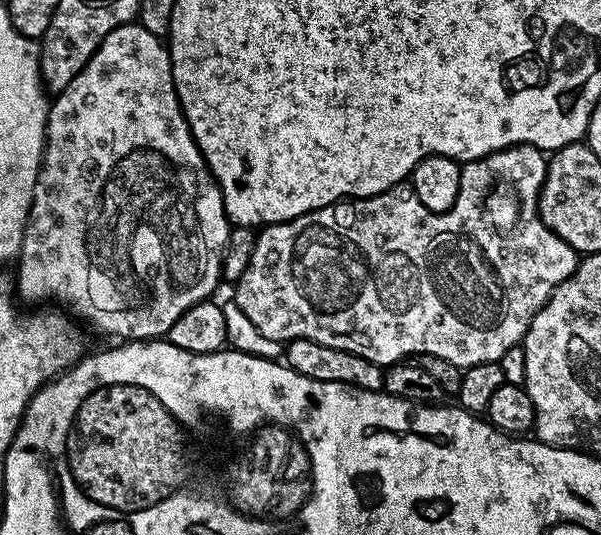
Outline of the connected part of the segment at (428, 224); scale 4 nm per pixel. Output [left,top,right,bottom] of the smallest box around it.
[232,146,579,369]

